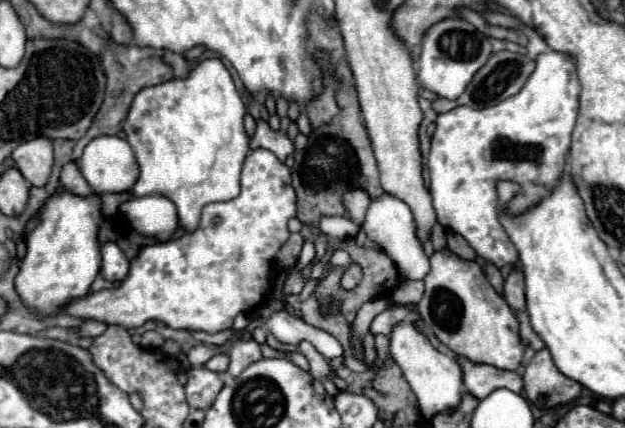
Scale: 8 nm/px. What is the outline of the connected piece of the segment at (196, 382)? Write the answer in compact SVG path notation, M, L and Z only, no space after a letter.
M192 368L190 378L186 382L186 400L190 408L208 410L212 406L216 394L222 390L222 380L218 372L212 372L208 368Z

